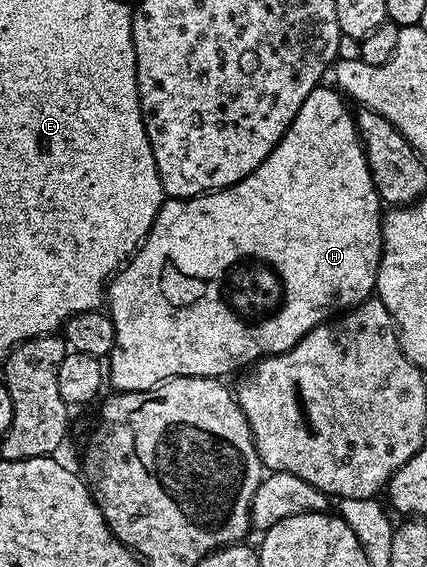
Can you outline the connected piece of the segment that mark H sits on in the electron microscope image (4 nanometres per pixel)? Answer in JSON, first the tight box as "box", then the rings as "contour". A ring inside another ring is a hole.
{"box":[106,86,384,392],"contour":[[[318,86],[314,90],[310,90],[310,94],[306,94],[306,102],[302,102],[302,106],[298,110],[298,114],[294,118],[294,122],[290,122],[290,126],[286,130],[286,134],[274,146],[274,150],[270,150],[270,154],[265,160],[258,165],[250,174],[246,174],[246,178],[242,178],[238,182],[234,182],[229,188],[220,188],[216,192],[203,192],[201,196],[191,196],[188,200],[178,200],[175,198],[165,199],[163,206],[158,210],[158,214],[154,218],[154,222],[150,226],[148,236],[143,244],[132,253],[130,259],[121,267],[120,271],[112,277],[106,288],[106,311],[114,322],[114,330],[116,331],[116,347],[113,348],[111,356],[106,360],[106,376],[113,384],[111,387],[118,392],[141,392],[142,390],[150,390],[154,386],[158,386],[164,380],[172,380],[176,376],[211,376],[213,378],[228,378],[231,372],[239,373],[241,370],[247,369],[258,360],[263,360],[265,356],[277,356],[286,350],[290,350],[311,328],[317,328],[319,324],[323,324],[335,317],[337,314],[343,313],[350,308],[357,308],[363,304],[365,300],[373,295],[376,286],[376,275],[378,274],[378,266],[380,265],[380,255],[384,252],[384,243],[382,242],[382,201],[380,195],[376,192],[374,182],[370,178],[370,166],[366,162],[366,154],[364,147],[360,145],[360,136],[356,132],[356,122],[353,113],[348,113],[345,97],[341,95],[335,87]]]}

